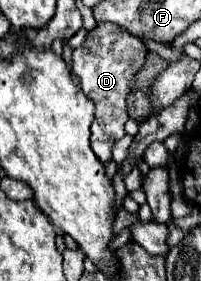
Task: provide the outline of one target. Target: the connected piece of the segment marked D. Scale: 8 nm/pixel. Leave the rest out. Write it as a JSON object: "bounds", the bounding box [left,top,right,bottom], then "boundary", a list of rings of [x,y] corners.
{"bounds":[72,22,148,162],"boundary":[[[102,22],[94,30],[90,30],[86,34],[86,40],[72,54],[72,72],[80,78],[80,88],[96,104],[90,146],[100,162],[108,162],[112,158],[114,142],[126,134],[124,132],[124,124],[128,120],[126,96],[130,92],[134,72],[138,72],[144,66],[146,54],[148,50],[142,44],[142,40],[110,22]]]}

